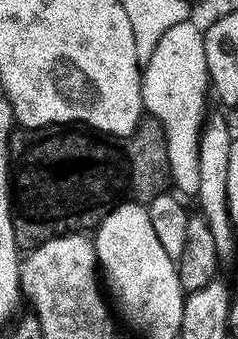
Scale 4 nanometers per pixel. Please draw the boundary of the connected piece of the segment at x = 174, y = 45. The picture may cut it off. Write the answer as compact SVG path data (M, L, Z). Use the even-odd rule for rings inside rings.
M195 21L178 23L160 37L153 55L143 67L141 80L141 100L143 109L151 112L159 120L166 139L171 165L188 174L197 169L198 162L193 155L200 145L204 122L204 109L210 99L210 83L204 55L204 36ZM184 154L184 155L183 155ZM192 154L192 158L190 155Z

